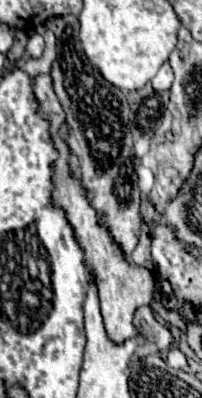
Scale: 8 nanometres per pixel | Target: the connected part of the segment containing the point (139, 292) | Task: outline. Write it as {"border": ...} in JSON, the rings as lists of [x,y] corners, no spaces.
{"border":[[[55,161],[53,163],[53,177],[51,179],[53,179],[51,201],[55,207],[61,207],[65,211],[65,217],[67,217],[69,225],[73,227],[75,239],[85,253],[85,267],[97,283],[99,301],[101,301],[101,315],[103,315],[107,337],[113,343],[121,345],[127,339],[133,339],[139,335],[139,329],[135,327],[133,317],[135,317],[135,311],[143,303],[151,301],[155,277],[151,271],[147,271],[143,267],[131,267],[131,263],[127,259],[123,259],[119,247],[115,247],[115,241],[111,239],[109,231],[105,227],[97,225],[97,215],[95,215],[93,207],[87,203],[85,191],[81,189],[79,179],[69,177],[67,161]]]}

